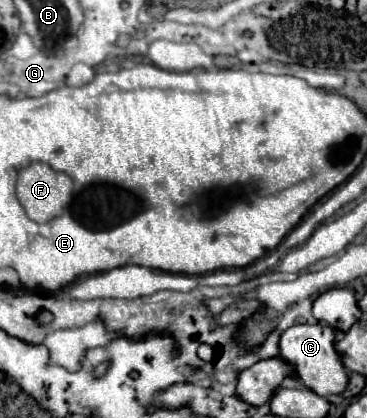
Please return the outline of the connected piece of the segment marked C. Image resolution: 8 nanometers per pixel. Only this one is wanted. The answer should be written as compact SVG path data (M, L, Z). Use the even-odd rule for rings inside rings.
M317 323L317 325L293 325L281 335L281 341L279 341L279 347L281 347L279 357L293 365L295 369L293 377L305 383L307 389L315 391L321 397L341 395L349 383L349 375L341 363L341 355L337 355L337 349L333 347L335 339L337 339L337 333L333 327L325 323Z

